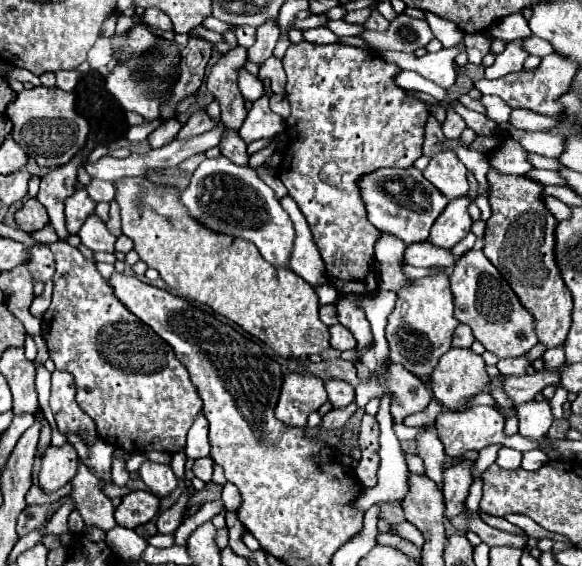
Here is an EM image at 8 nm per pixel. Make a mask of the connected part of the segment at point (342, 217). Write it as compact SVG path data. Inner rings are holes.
M302 40L288 46L284 70L288 76L286 98L290 100L292 116L286 120L290 144L278 176L308 220L314 242L324 258L328 280L338 292L338 320L354 334L358 342L356 350L362 352L374 344L374 336L364 312L354 306L354 300L378 288L374 242L380 232L368 222L354 180L378 168L410 168L422 156L428 110L424 102L406 96L396 86L394 76L400 68L384 62L378 52L366 52L338 42L312 44ZM328 162L336 164L342 172L338 184L326 184L320 176Z

